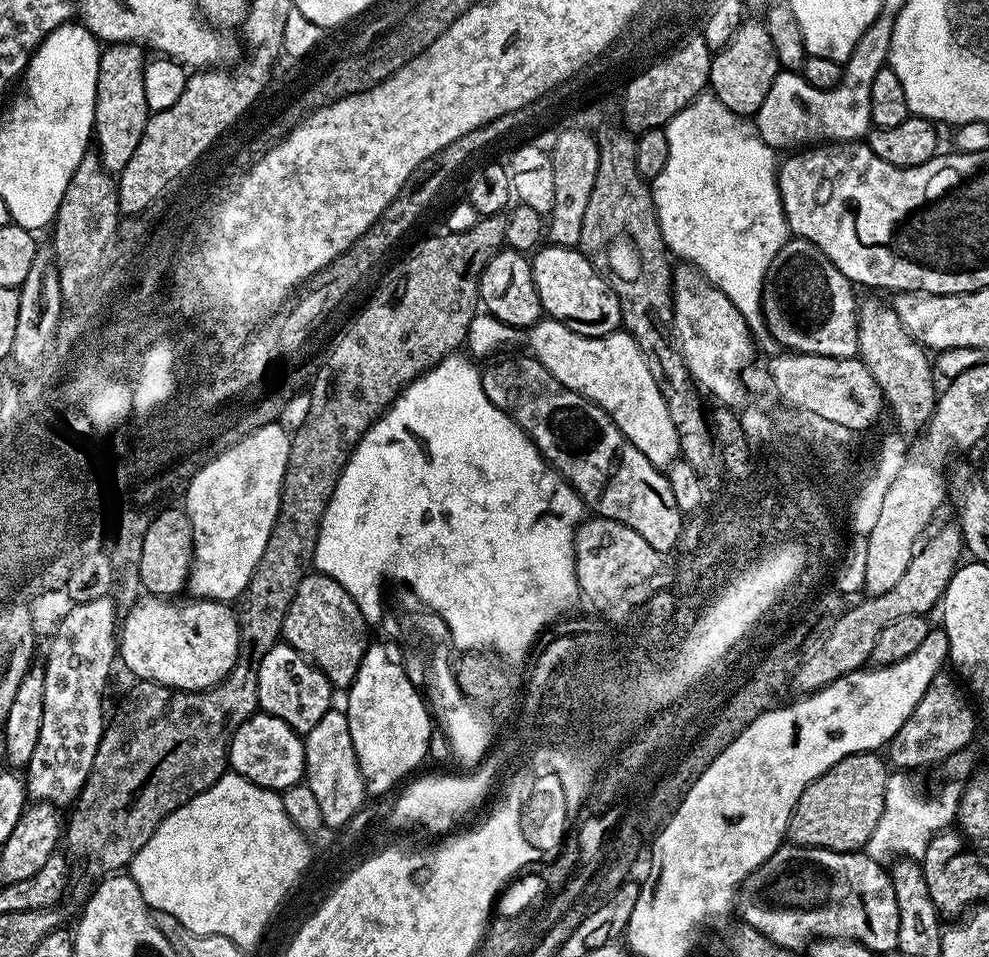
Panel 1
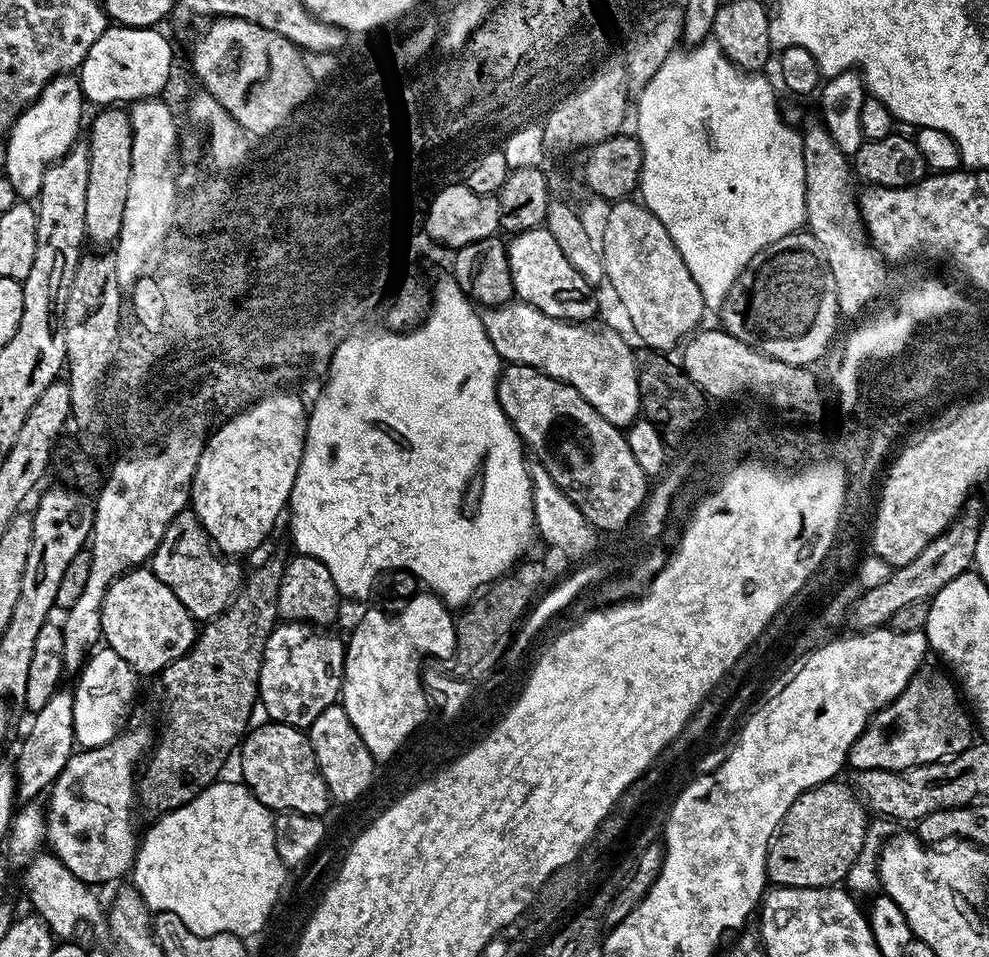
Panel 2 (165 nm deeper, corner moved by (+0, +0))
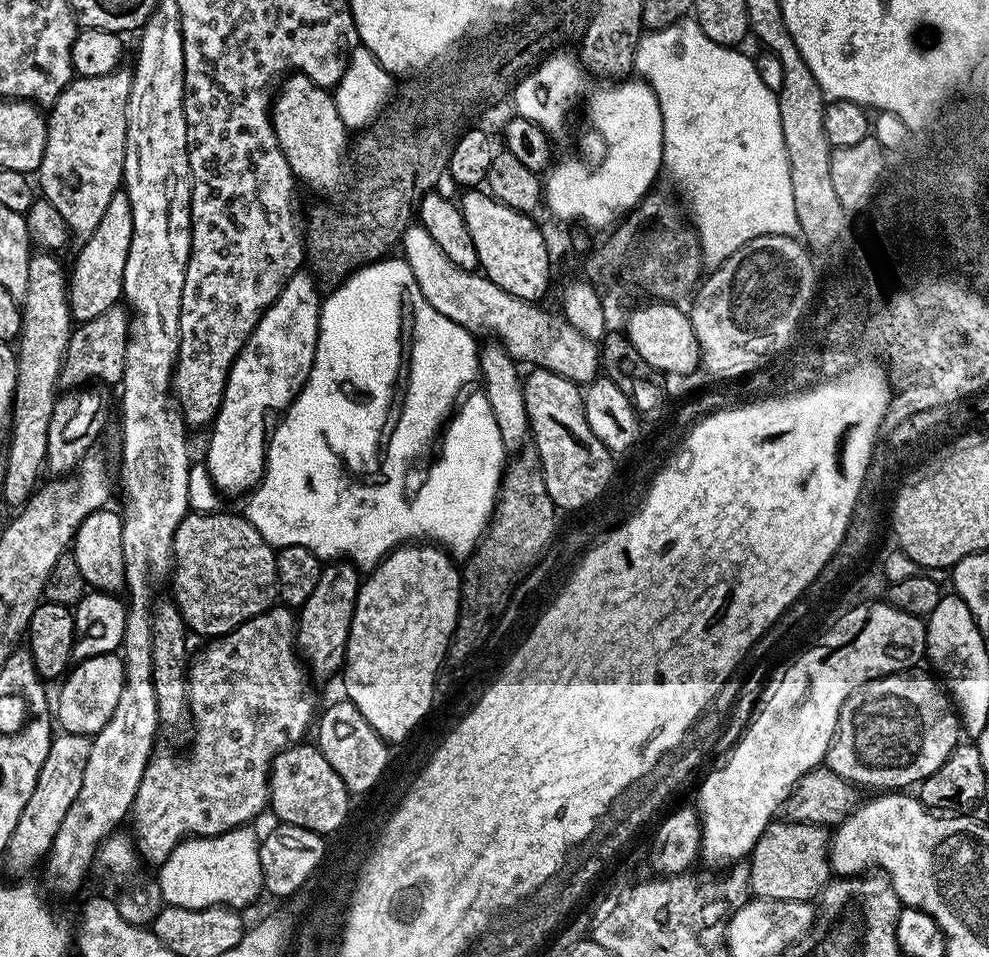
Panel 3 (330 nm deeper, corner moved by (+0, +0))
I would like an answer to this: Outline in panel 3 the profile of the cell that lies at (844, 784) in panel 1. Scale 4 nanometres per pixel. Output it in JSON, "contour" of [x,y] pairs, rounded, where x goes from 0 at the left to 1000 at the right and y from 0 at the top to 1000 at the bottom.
{"contour":[[[798,857],[780,859],[760,886],[760,893],[756,897],[756,902],[758,902],[756,925],[759,933],[765,939],[772,940],[820,941],[824,939],[837,923],[841,913],[840,898],[837,896],[838,880],[838,870],[830,862],[803,860]]]}

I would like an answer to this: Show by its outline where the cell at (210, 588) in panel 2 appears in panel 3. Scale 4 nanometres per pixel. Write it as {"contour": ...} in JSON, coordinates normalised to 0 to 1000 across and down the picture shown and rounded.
{"contour":[[[219,533],[216,535],[191,534],[184,541],[174,563],[174,597],[172,622],[177,627],[186,651],[195,661],[205,667],[228,665],[233,658],[245,654],[253,646],[270,639],[280,630],[279,577],[274,568],[261,558],[261,554],[246,538]]]}

